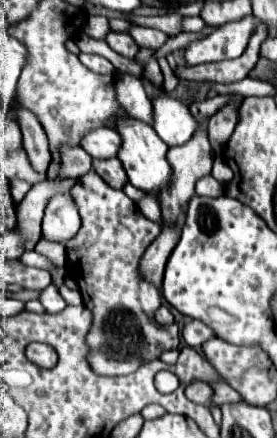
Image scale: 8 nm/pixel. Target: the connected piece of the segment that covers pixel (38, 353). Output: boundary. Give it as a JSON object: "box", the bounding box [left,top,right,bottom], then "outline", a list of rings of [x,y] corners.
{"box":[26,344,56,368],"outline":[[[28,344],[26,346],[26,358],[42,368],[52,368],[56,366],[56,350],[52,350],[52,346],[48,344]]]}

